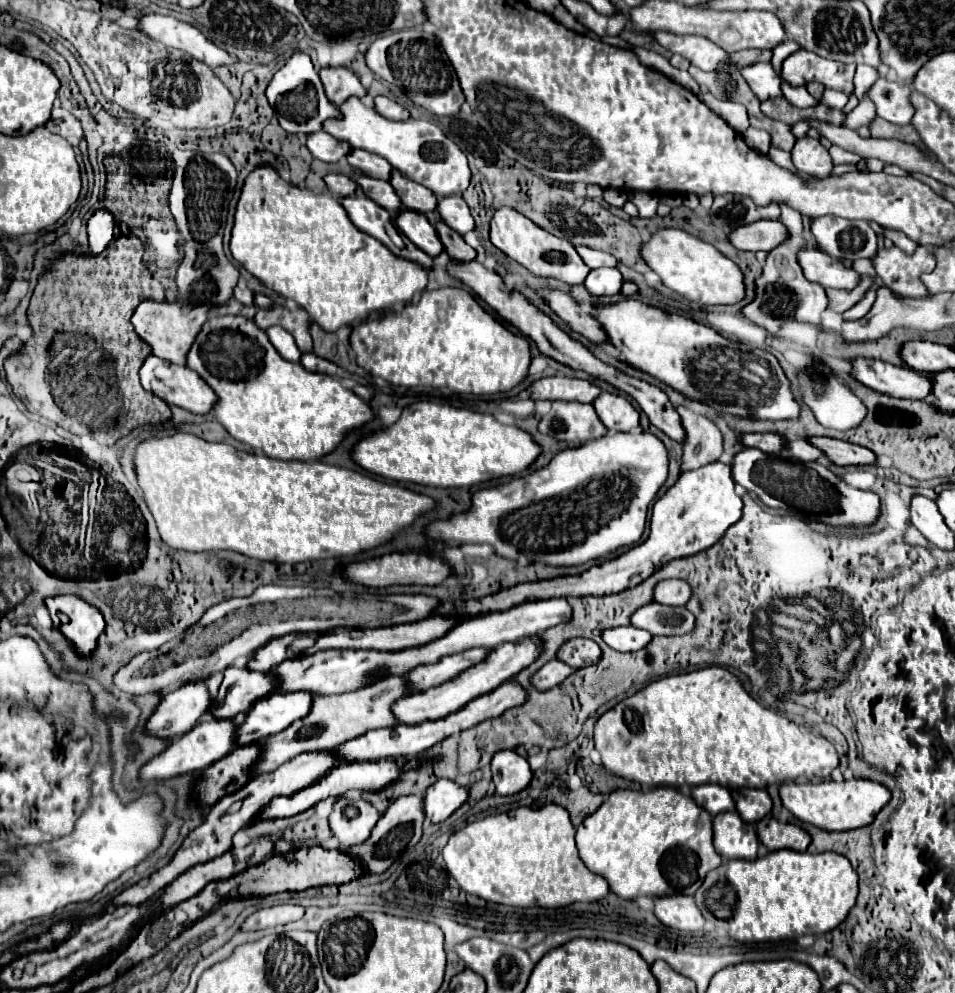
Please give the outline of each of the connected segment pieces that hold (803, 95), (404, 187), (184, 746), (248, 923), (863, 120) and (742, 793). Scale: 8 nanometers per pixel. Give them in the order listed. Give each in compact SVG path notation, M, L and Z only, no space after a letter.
M781 77L781 90L783 96L795 107L797 108L808 108L815 106L817 101L808 93L804 86L802 87L793 87Z
M399 170L391 172L389 182L395 188L395 192L399 194L405 208L411 208L411 210L417 210L423 214L433 212L437 208L437 196L429 188L425 188L417 182L409 180L407 176L403 176Z
M207 718L189 732L185 732L179 740L173 740L161 754L151 758L145 766L139 768L139 780L149 782L149 780L169 780L175 776L183 776L189 772L199 772L203 768L209 768L223 756L227 756L235 748L235 724L231 720L215 720Z
M279 904L279 906L271 906L271 908L261 908L257 912L253 912L249 918L245 918L245 922L241 924L241 932L251 932L251 930L263 930L263 928L275 928L281 924L289 924L295 922L303 916L305 908L295 906L295 904Z
M863 98L863 100L857 104L857 108L847 114L847 118L843 120L841 126L847 126L847 128L857 130L859 126L867 126L867 124L871 124L873 120L875 120L875 104L871 104L871 100L867 100L867 98Z
M739 788L739 790L733 790L731 794L733 794L733 800L735 800L737 812L747 822L759 822L761 818L765 818L771 812L773 802L771 802L767 790Z

